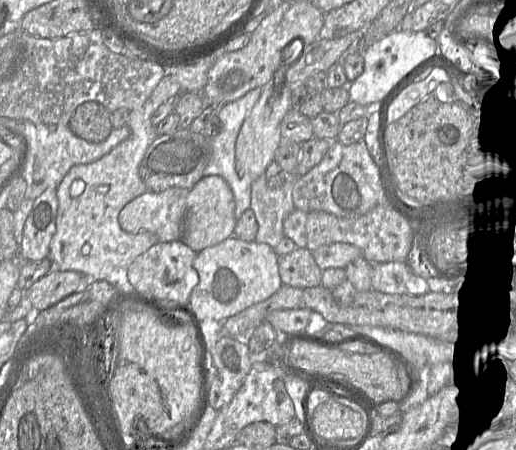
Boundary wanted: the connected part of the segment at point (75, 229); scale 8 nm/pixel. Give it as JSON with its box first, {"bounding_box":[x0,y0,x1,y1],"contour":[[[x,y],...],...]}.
{"bounding_box":[50,75,181,291],"contour":[[[165,75],[144,105],[130,110],[127,123],[130,128],[130,136],[99,160],[89,164],[74,165],[58,185],[57,231],[50,244],[51,272],[61,270],[81,273],[83,276],[78,291],[83,290],[96,280],[106,280],[107,276],[116,268],[128,268],[139,255],[159,242],[157,236],[151,232],[127,233],[119,223],[119,213],[127,203],[148,191],[139,174],[139,166],[146,150],[158,136],[151,117],[162,103],[171,96],[177,96],[181,91],[181,85],[176,78]]]}

